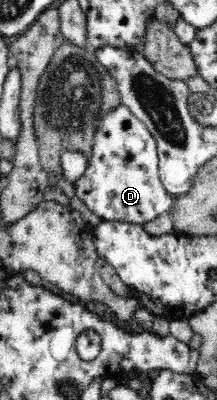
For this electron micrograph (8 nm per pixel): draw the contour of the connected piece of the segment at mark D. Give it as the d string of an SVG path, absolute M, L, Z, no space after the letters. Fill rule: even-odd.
M120 101L119 104L115 104L100 118L99 125L93 134L93 144L91 144L88 159L83 176L74 184L75 194L85 204L87 210L104 222L144 225L145 222L151 222L172 208L171 195L161 184L157 172L158 154L155 139L146 125L133 112L130 112L124 102Z

